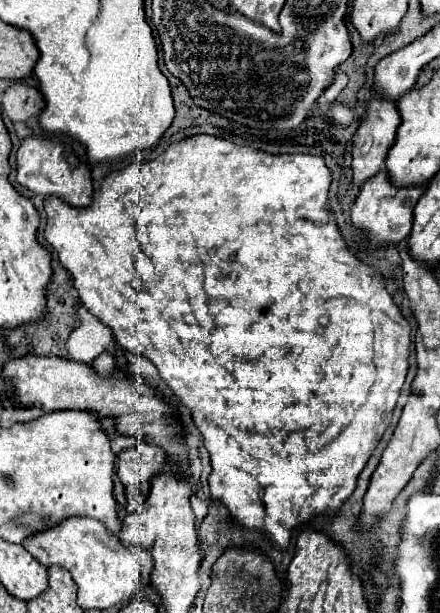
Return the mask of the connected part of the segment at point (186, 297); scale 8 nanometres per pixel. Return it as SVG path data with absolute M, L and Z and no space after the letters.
M197 134L197 136L191 136L191 138L185 138L181 142L171 144L163 154L159 154L151 162L132 162L127 167L117 170L117 172L111 172L105 178L101 178L97 182L97 194L93 194L93 202L87 208L75 208L71 204L63 202L57 196L47 196L45 198L45 212L47 212L45 240L55 248L57 256L59 256L59 262L73 276L73 286L79 292L79 300L83 302L83 306L111 330L113 338L123 346L123 349L131 352L131 354L139 354L149 358L157 366L157 370L159 370L161 378L167 382L167 386L175 392L175 396L191 410L193 422L201 430L203 440L205 440L205 448L209 450L209 456L211 456L211 466L213 466L213 472L209 476L211 496L215 500L223 502L229 508L235 524L239 524L243 528L249 528L249 530L259 530L260 533L268 537L279 548L287 548L289 546L293 528L297 524L309 520L313 514L319 514L319 512L333 514L353 494L353 490L357 486L359 472L367 464L369 456L373 454L373 450L379 444L385 428L391 422L391 414L393 414L395 402L399 398L399 390L401 390L401 386L405 382L405 376L407 376L407 370L409 370L409 344L411 344L409 334L411 334L411 324L403 318L399 306L393 302L391 294L385 290L383 274L377 268L361 262L349 250L345 238L341 236L341 232L337 228L337 222L331 218L331 214L329 214L329 210L325 206L327 204L327 196L329 196L329 186L331 186L331 170L325 166L325 160L321 156L311 156L311 154L267 154L267 152L259 152L259 150L255 150L251 146L239 146L239 144L233 144L229 140L209 136L209 134Z

